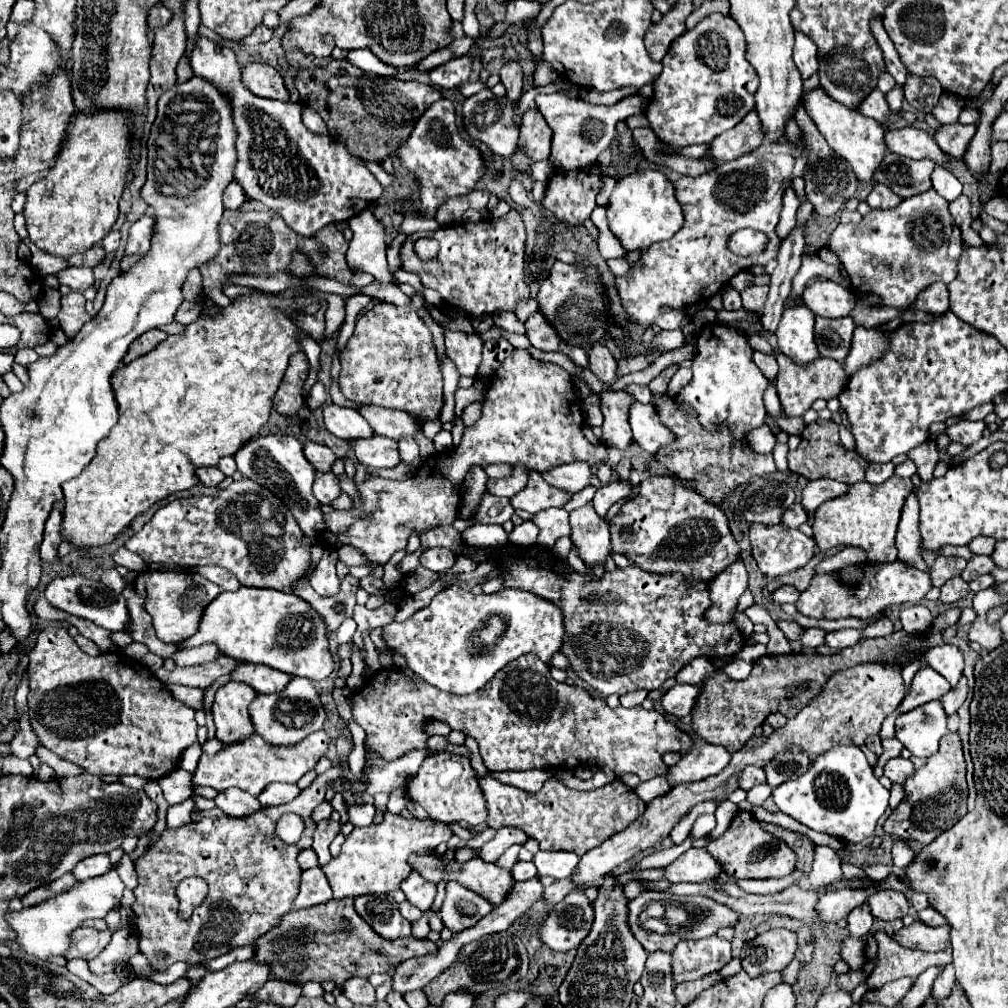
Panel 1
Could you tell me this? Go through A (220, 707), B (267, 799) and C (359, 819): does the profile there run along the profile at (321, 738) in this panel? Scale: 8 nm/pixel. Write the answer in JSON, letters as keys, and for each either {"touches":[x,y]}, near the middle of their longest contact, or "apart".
{"A":{"touches":[239,739]},"B":{"touches":[274,782]},"C":"apart"}

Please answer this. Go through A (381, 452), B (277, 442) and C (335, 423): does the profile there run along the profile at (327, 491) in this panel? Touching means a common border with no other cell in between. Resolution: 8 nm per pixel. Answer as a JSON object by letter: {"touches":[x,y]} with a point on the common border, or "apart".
{"A":"apart","B":{"touches":[313,491]},"C":"apart"}

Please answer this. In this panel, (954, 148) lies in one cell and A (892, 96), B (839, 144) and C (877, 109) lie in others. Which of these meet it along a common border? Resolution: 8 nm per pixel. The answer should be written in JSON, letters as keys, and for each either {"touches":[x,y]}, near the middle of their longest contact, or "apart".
{"A":"apart","B":"apart","C":"apart"}

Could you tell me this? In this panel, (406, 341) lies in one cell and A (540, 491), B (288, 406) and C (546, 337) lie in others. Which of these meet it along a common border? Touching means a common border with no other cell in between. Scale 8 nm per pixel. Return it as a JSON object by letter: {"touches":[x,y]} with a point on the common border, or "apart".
{"A":"apart","B":"apart","C":"apart"}

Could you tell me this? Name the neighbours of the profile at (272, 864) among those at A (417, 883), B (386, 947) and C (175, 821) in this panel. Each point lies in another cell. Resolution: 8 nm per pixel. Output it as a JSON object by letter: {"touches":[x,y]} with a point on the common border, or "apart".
{"A":"apart","B":{"touches":[273,925]},"C":{"touches":[180,826]}}

